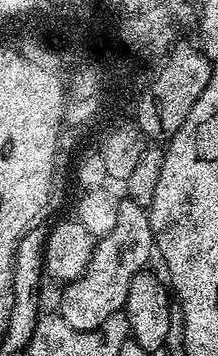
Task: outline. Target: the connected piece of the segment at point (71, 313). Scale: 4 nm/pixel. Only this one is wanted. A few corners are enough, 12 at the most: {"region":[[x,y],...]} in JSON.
{"region":[[118,200],[85,273],[62,288],[75,331],[122,312],[155,253],[148,208]]}

